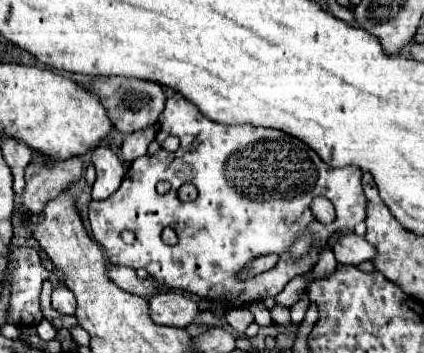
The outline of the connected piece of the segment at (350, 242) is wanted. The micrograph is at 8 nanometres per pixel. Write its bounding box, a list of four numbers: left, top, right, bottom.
[332,232,376,266]

